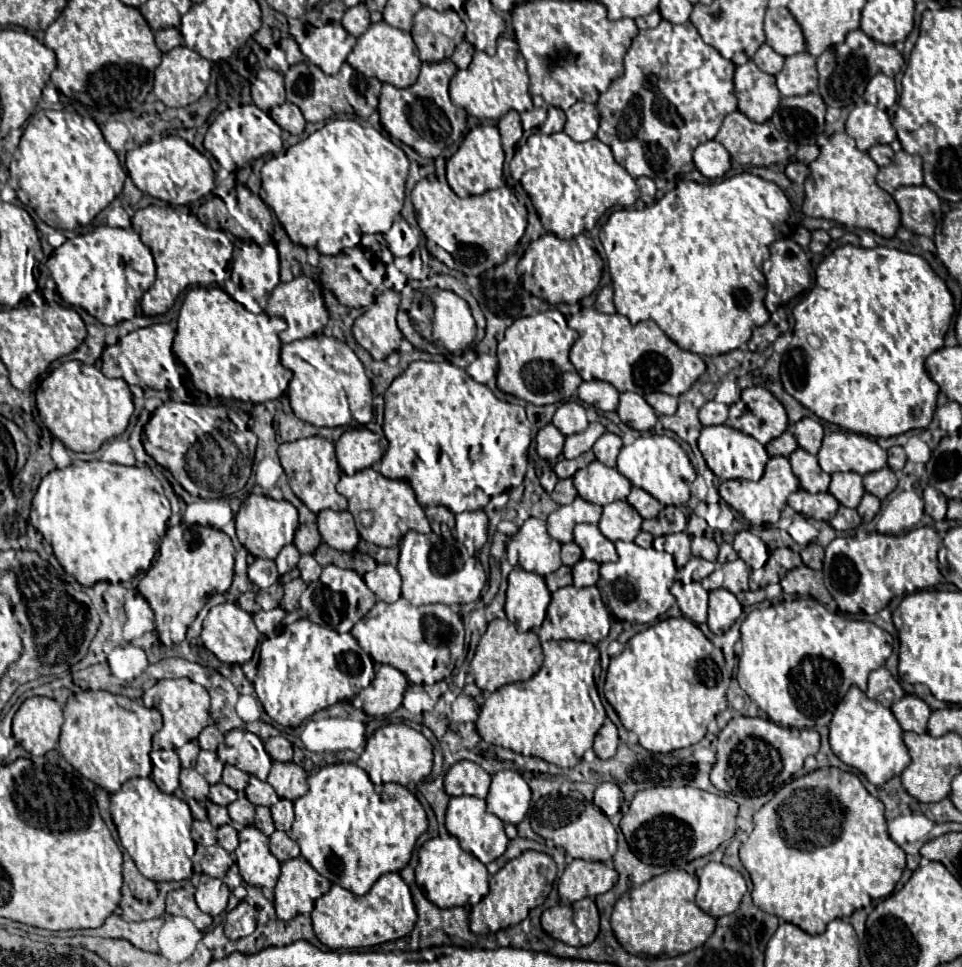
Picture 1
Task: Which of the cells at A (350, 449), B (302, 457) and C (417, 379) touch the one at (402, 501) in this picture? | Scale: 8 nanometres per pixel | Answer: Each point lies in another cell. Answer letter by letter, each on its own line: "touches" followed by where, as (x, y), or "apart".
A: touches (356, 471)
B: touches (341, 493)
C: touches (407, 483)

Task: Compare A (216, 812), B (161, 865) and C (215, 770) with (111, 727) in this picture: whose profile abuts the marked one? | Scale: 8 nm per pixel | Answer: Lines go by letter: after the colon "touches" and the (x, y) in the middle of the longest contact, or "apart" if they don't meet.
A: apart
B: touches (129, 780)
C: apart

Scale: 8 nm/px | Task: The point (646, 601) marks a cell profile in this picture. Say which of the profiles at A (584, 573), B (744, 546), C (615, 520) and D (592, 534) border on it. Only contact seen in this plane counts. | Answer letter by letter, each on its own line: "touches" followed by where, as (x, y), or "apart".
A: touches (599, 574)
B: apart
C: touches (624, 541)
D: touches (617, 555)

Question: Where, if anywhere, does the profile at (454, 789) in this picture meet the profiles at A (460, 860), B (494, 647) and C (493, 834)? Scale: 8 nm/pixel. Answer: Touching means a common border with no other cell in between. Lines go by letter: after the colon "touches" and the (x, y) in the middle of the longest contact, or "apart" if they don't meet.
A: apart
B: apart
C: touches (468, 795)

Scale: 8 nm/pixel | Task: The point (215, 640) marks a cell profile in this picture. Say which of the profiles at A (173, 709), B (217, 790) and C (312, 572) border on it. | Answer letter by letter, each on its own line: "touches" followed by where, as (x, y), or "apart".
A: apart
B: apart
C: apart

